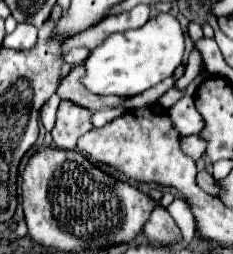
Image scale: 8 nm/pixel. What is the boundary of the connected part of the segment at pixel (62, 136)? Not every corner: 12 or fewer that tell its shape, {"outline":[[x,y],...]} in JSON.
{"outline":[[61,100],[55,128],[57,148],[73,150],[93,130],[91,110]]}

